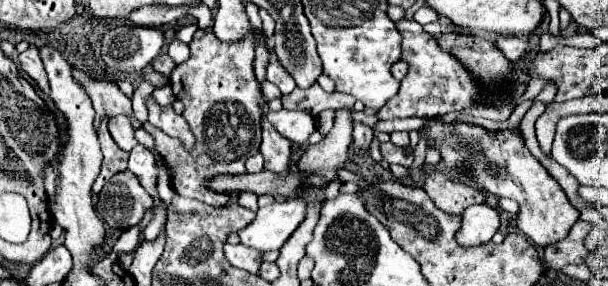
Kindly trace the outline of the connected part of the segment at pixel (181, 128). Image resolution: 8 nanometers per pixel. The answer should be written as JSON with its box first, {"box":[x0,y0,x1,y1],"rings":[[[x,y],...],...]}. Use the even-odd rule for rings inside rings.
{"box":[148,97,194,151],"rings":[[[150,97],[148,99],[148,113],[150,113],[148,123],[152,123],[158,129],[162,129],[170,137],[182,139],[182,143],[184,143],[184,147],[188,151],[194,147],[194,133],[190,131],[186,119],[182,115],[178,115],[172,107],[160,107]]]}

